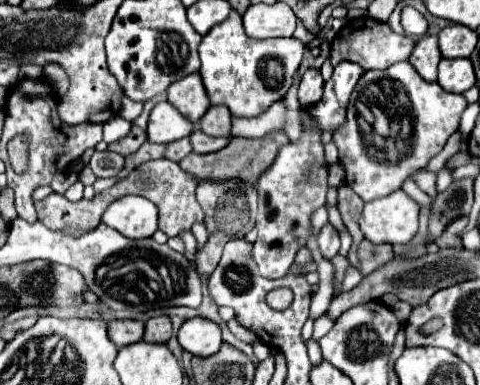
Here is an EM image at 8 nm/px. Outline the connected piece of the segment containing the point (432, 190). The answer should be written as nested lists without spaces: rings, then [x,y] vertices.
[[[418,171],[418,173],[412,175],[412,179],[414,179],[414,181],[418,183],[418,187],[420,187],[426,195],[430,195],[432,199],[438,195],[438,191],[436,191],[436,173]]]

